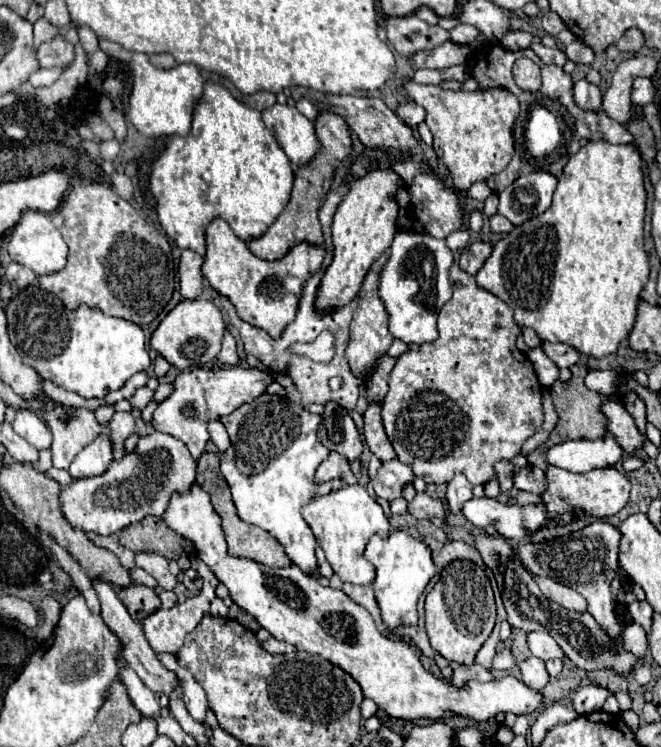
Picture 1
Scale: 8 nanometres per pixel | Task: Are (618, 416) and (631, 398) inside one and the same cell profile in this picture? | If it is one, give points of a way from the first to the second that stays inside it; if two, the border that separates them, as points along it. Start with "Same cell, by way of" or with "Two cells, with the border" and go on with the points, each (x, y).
Two cells, with the border (621, 399), (626, 407), (626, 410), (632, 415), (632, 418), (634, 418), (638, 430), (642, 435), (645, 436)

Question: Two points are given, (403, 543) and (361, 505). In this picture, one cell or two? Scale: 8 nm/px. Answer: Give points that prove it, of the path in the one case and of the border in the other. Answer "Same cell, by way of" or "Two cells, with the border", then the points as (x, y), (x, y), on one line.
Two cells, with the border (372, 585), (376, 576), (376, 570), (364, 557), (365, 548), (374, 535), (387, 539), (391, 530)

